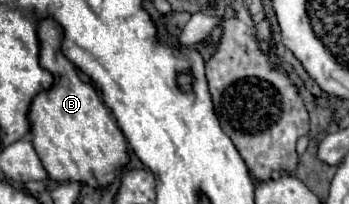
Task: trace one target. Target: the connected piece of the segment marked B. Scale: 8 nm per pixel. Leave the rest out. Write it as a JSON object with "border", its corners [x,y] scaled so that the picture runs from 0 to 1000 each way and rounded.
{"border":[[[120,88],[103,157],[115,196],[115,324],[138,343],[160,402],[149,431],[109,451],[80,529],[97,735],[143,873],[298,922],[327,882],[332,824],[367,804],[361,676],[275,431],[235,402],[212,314],[178,265],[178,127],[155,88]]]}

